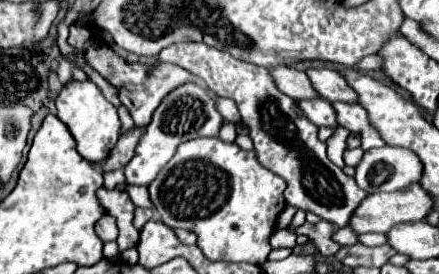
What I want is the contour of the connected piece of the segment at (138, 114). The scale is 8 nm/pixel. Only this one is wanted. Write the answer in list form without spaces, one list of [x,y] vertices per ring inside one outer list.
[[[93,41],[93,45],[85,51],[85,63],[117,89],[121,103],[129,109],[129,113],[135,121],[135,127],[147,127],[149,125],[153,111],[157,109],[161,99],[169,91],[173,91],[173,87],[179,87],[181,83],[193,81],[189,71],[185,71],[177,65],[171,65],[171,63],[151,63],[151,65],[127,63],[123,57],[119,57],[115,53],[115,49],[111,45],[101,43],[101,41]]]

